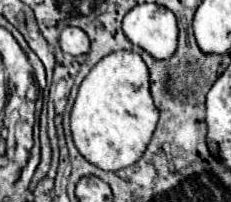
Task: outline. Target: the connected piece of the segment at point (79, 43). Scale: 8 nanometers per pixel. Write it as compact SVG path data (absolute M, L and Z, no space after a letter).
M66 27L60 35L60 47L68 55L84 55L90 49L90 41L82 29Z

